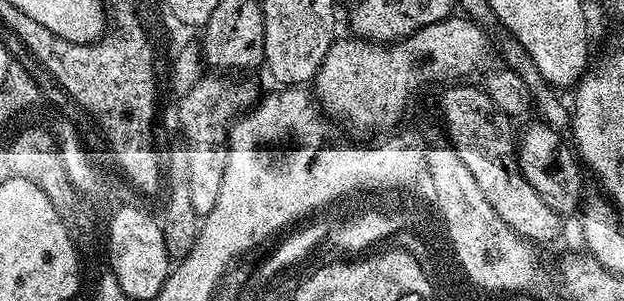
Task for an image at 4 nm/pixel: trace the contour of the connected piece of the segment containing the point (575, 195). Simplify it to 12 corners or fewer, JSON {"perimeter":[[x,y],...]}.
{"perimeter":[[547,123],[521,133],[524,178],[560,214],[577,213],[583,169]]}

